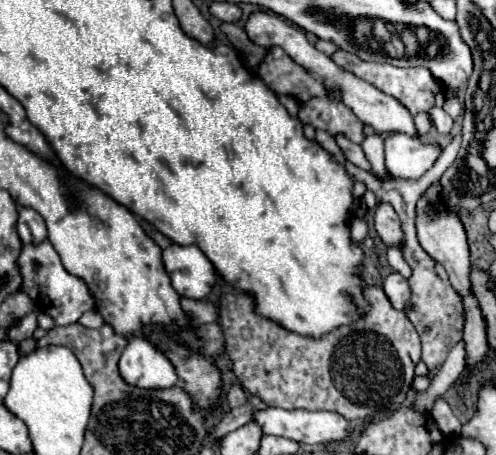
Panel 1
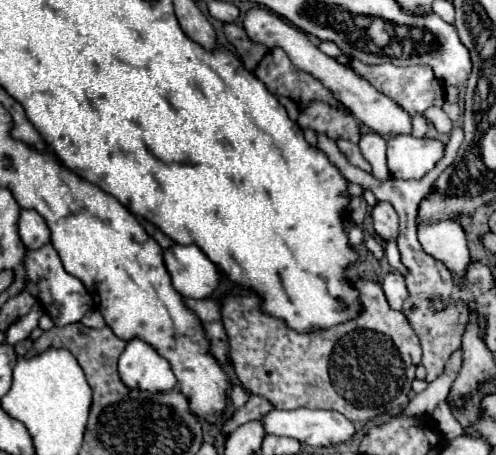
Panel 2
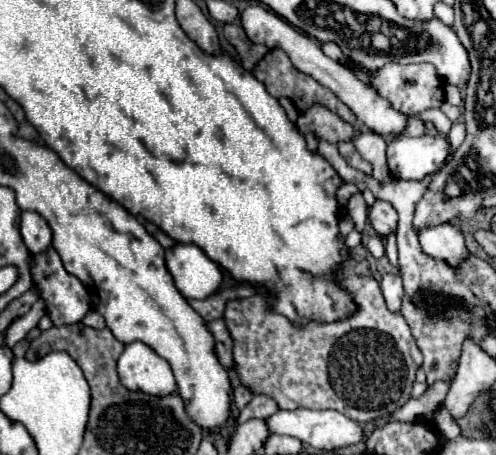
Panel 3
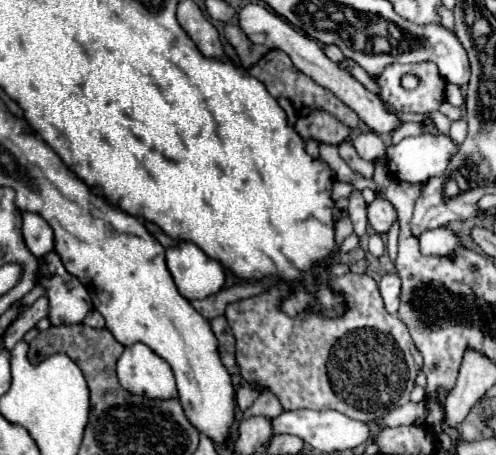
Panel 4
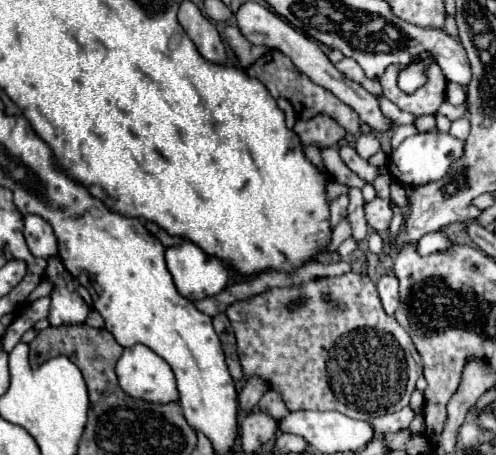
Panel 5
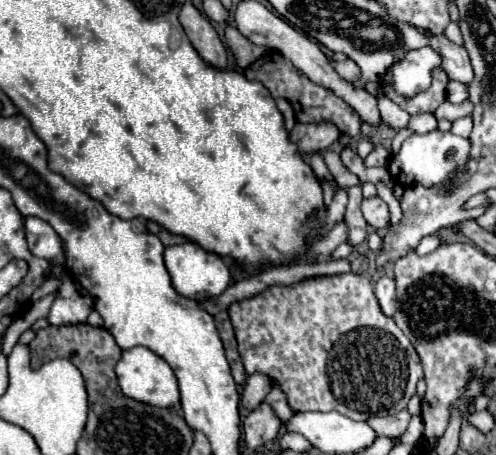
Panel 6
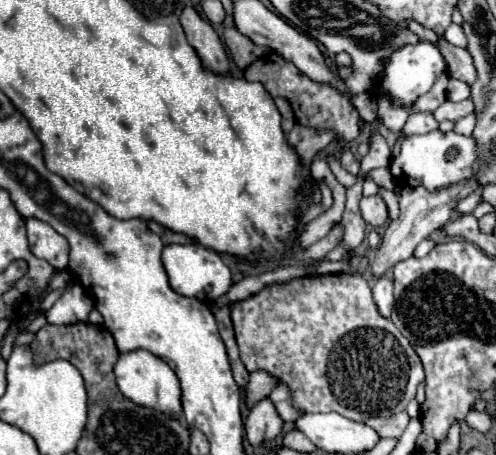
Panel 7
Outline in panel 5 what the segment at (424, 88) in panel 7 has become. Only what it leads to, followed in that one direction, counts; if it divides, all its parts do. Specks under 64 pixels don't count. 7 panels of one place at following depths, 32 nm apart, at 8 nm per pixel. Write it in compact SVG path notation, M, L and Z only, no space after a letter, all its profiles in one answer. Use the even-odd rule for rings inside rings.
M424 52L422 56L414 56L412 62L408 62L400 72L398 72L398 88L406 94L412 94L414 90L418 90L420 86L424 86L428 82L426 78L426 70L436 64L436 58L428 52Z

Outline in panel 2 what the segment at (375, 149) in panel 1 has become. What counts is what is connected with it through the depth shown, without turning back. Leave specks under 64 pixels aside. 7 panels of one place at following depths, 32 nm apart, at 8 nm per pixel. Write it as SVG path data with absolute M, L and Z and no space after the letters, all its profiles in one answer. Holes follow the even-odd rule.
M362 134L358 140L358 148L362 156L370 162L372 166L372 176L380 182L390 178L388 166L386 166L386 140L380 134Z

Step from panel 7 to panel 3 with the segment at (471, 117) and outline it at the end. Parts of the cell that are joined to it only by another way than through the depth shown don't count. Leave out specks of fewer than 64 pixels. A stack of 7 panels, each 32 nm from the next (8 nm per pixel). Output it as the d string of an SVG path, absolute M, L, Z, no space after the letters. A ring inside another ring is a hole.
M464 122L452 124L452 130L448 132L448 138L450 138L450 144L452 144L452 154L454 154L454 150L464 142L464 136L466 136L466 126L464 126Z

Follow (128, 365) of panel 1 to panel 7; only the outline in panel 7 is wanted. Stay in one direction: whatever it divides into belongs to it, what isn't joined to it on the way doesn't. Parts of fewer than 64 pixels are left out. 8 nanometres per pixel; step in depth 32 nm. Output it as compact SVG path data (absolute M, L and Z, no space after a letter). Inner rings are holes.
M144 350L122 354L114 366L114 376L116 376L116 384L120 392L134 404L144 406L144 408L154 408L174 420L182 416L182 404L180 404L182 390L180 390L178 376L158 356L152 356L150 352L144 352Z

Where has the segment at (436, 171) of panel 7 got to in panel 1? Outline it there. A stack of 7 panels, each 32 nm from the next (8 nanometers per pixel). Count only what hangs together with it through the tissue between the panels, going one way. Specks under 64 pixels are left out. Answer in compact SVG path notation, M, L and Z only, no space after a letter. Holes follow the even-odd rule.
M406 134L386 138L386 168L392 178L420 178L440 156L440 146Z

